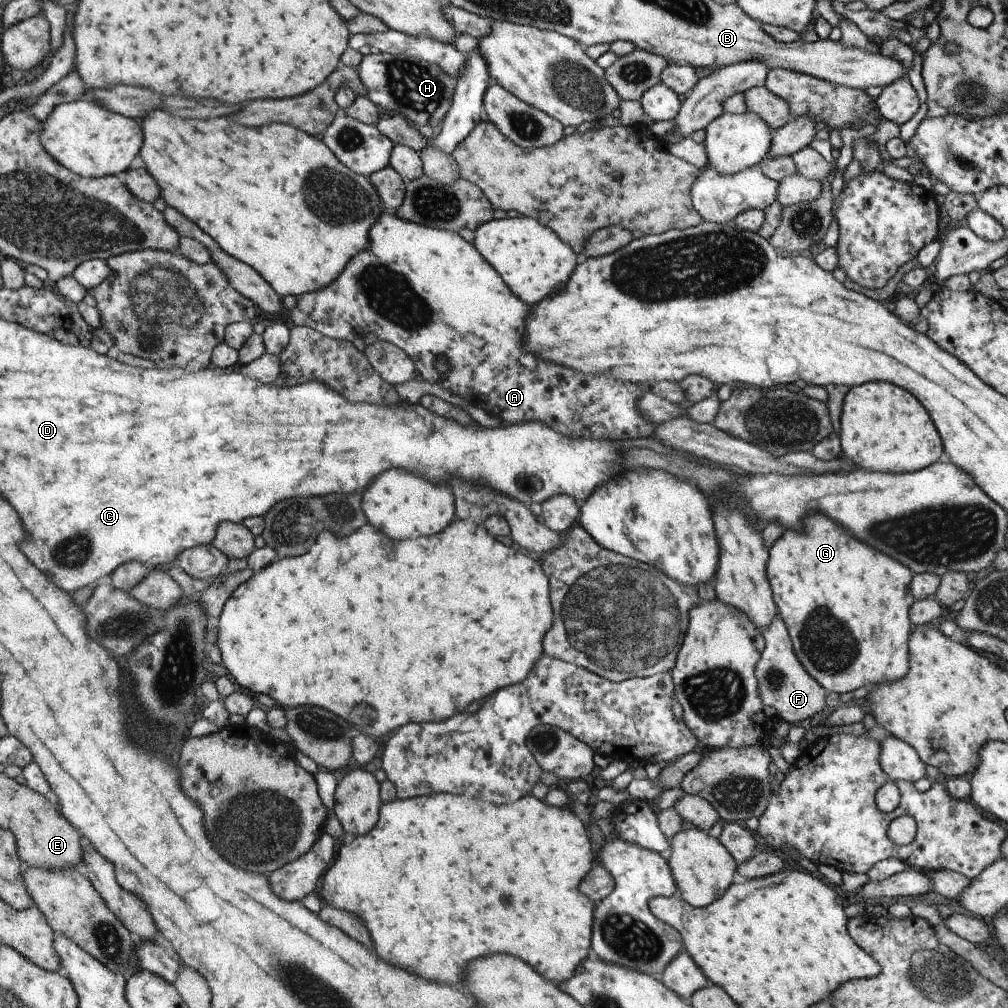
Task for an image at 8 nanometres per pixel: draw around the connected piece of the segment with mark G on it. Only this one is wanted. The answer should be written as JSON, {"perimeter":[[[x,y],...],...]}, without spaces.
{"perimeter":[[[812,512],[804,518],[802,530],[786,530],[769,549],[767,578],[798,662],[828,694],[853,693],[871,684],[902,680],[908,674],[908,638],[912,634],[908,610],[914,600],[910,592],[912,572],[904,564],[850,536],[828,516]]]}

